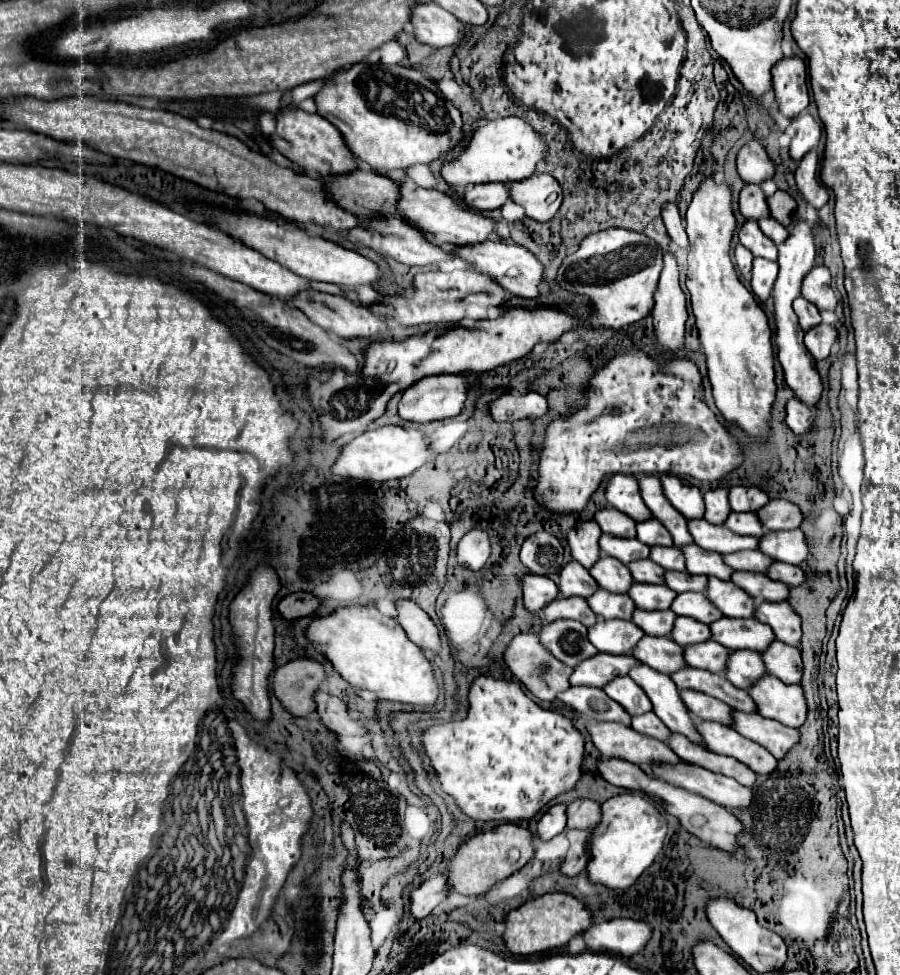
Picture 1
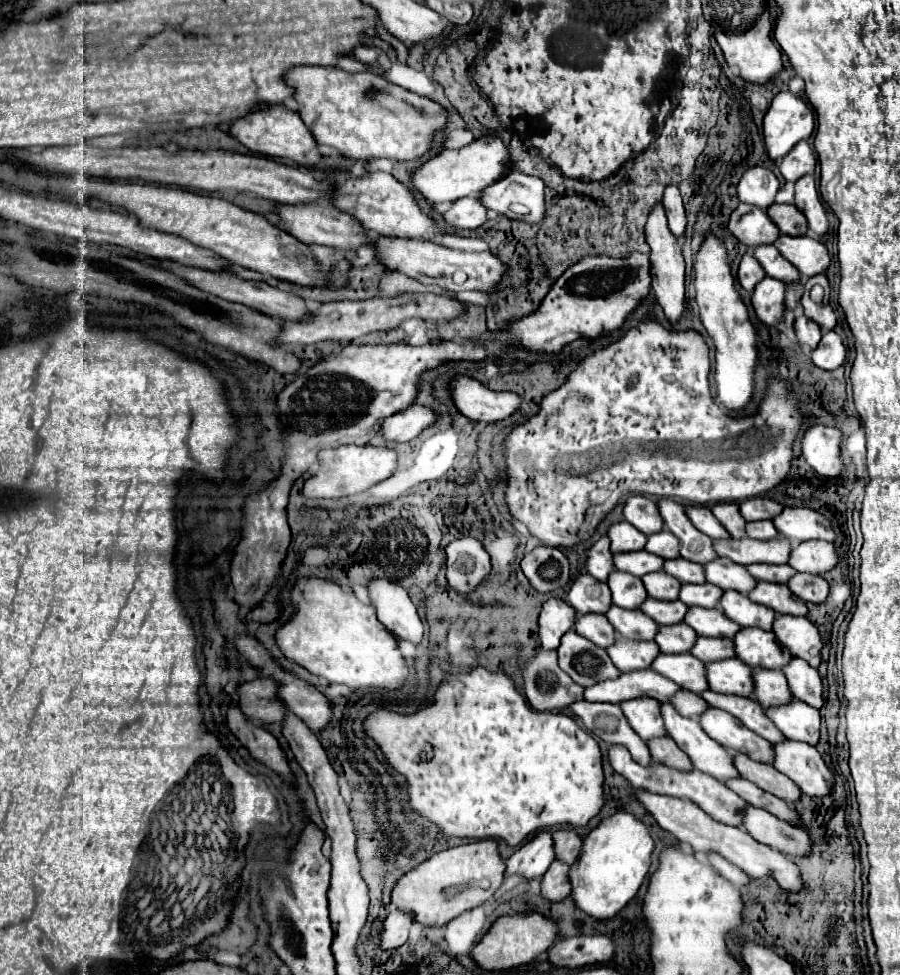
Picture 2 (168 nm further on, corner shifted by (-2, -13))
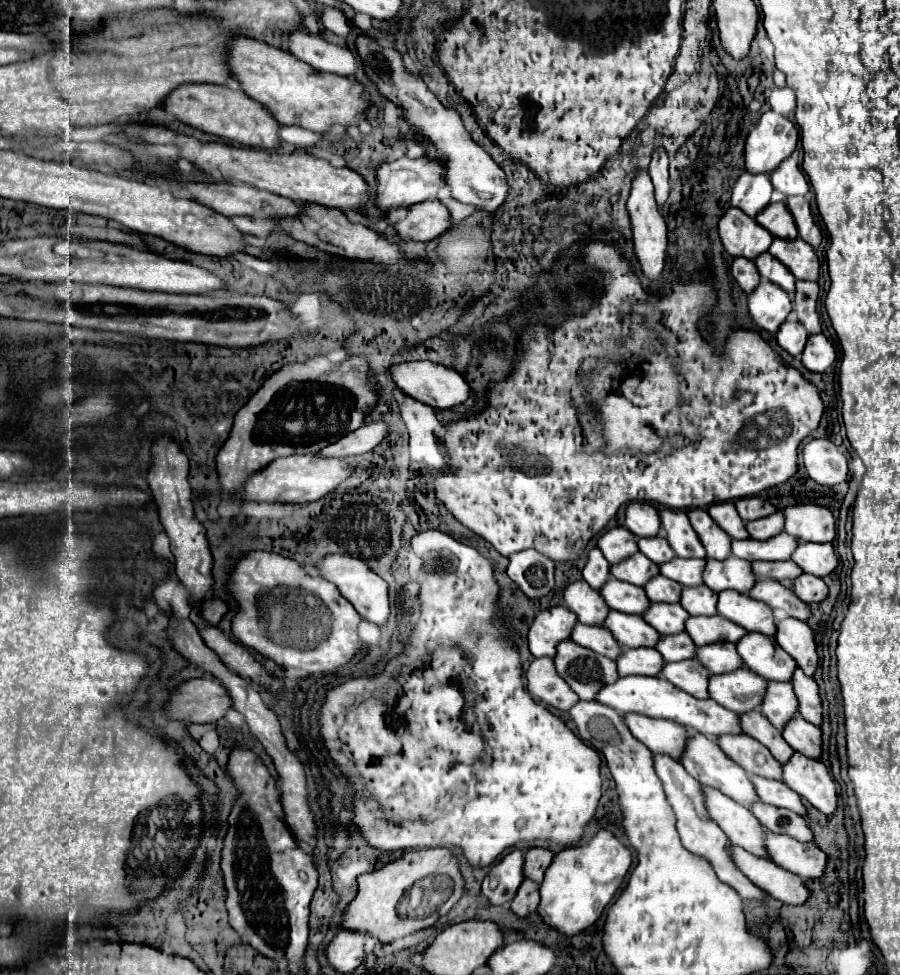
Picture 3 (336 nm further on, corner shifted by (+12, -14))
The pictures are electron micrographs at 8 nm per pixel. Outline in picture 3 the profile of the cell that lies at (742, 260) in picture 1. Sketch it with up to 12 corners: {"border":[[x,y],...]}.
{"border":[[734,258],[732,276],[748,294],[760,272],[748,258]]}

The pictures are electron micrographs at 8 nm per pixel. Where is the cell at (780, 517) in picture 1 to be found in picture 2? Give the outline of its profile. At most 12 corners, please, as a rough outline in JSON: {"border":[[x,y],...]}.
{"border":[[786,507],[772,519],[790,541],[834,541],[814,509]]}

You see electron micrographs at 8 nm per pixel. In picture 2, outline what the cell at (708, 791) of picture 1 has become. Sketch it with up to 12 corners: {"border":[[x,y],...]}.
{"border":[[746,805],[742,827],[788,855],[810,851],[808,833]]}

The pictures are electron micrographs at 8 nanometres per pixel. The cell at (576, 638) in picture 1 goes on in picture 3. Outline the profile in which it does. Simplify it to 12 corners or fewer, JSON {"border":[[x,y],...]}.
{"border":[[558,644],[554,664],[580,700],[620,678],[614,660]]}

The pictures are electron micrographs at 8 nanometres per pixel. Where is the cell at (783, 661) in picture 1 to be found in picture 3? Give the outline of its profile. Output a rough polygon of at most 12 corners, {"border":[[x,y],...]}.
{"border":[[800,668],[794,672],[794,692],[800,716],[822,726],[820,688]]}

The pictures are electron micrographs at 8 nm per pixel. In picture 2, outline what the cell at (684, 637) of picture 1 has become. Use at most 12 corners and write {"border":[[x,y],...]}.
{"border":[[698,637],[690,653],[704,663],[736,657],[730,639]]}

